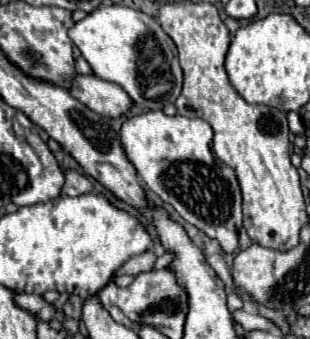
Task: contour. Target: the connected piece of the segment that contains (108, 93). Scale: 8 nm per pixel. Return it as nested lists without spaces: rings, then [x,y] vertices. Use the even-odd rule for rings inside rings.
[[[77,75],[75,87],[71,87],[69,93],[91,111],[107,119],[117,119],[135,105],[133,99],[119,85],[103,81],[95,75]]]

